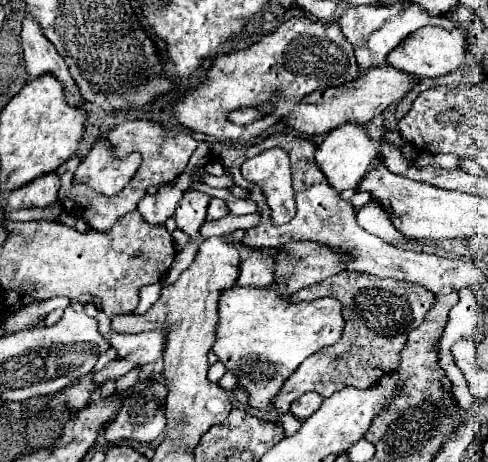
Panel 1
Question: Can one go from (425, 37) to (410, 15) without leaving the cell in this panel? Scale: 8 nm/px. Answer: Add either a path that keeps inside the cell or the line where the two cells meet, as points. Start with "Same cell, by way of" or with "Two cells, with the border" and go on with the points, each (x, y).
Two cells, with the border (386, 64), (388, 54), (395, 50), (396, 46), (399, 46), (412, 32), (429, 25), (447, 29), (454, 29), (457, 25)

